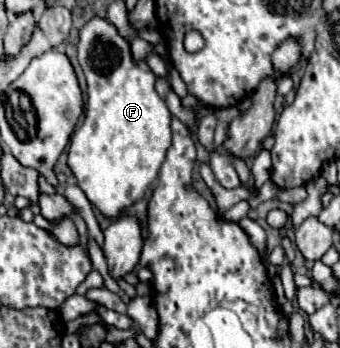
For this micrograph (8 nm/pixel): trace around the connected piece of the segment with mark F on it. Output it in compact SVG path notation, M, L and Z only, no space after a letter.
M103 18L89 20L79 38L79 64L87 78L87 110L81 128L75 130L69 144L67 166L77 178L77 186L85 192L89 202L107 218L117 218L131 204L141 200L157 178L159 168L165 160L165 152L171 146L171 112L163 98L155 92L157 76L151 72L147 62L133 62L129 42L117 34L115 26Z

